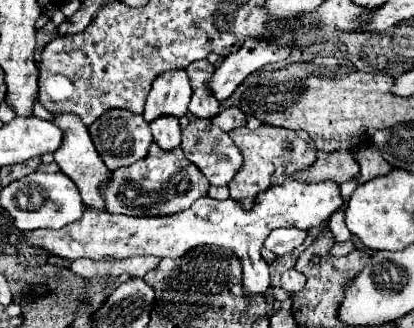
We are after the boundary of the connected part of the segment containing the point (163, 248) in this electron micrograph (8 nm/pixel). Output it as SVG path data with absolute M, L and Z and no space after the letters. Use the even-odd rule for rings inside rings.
M291 177L285 179L283 185L269 187L259 193L251 211L245 211L237 201L217 201L211 197L203 197L195 201L187 211L175 213L171 217L127 217L113 215L99 209L85 209L83 217L63 229L35 229L25 233L23 241L31 247L39 247L49 255L61 259L127 259L135 255L155 255L159 259L171 257L179 259L191 247L197 245L221 245L231 247L235 255L243 263L243 289L245 297L265 295L269 289L269 269L261 259L261 245L265 237L277 227L297 227L297 229L313 229L325 223L335 209L341 205L339 185L333 181L325 183L301 183Z

